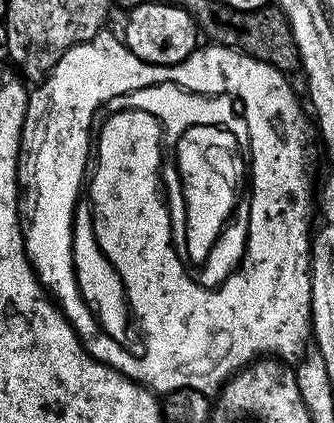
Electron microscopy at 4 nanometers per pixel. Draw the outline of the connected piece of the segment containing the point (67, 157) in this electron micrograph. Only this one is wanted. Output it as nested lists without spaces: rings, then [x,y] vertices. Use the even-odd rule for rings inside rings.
[[[108,33],[96,35],[91,41],[80,43],[71,48],[67,53],[63,53],[63,57],[58,61],[53,70],[36,84],[37,88],[32,88],[29,91],[29,104],[27,105],[27,113],[23,121],[23,129],[21,130],[21,159],[17,163],[17,186],[19,188],[19,206],[21,208],[21,222],[25,233],[25,252],[27,257],[33,262],[33,270],[37,272],[38,279],[51,292],[52,298],[55,300],[58,307],[64,311],[65,316],[69,318],[69,323],[75,329],[75,333],[81,338],[81,343],[87,348],[90,355],[97,359],[100,363],[107,363],[109,367],[113,367],[116,371],[121,371],[131,379],[137,380],[138,383],[149,388],[154,393],[168,393],[170,391],[178,391],[184,387],[190,387],[196,391],[204,391],[206,393],[220,392],[221,388],[225,386],[227,380],[234,373],[241,370],[242,367],[254,362],[258,357],[276,357],[282,361],[297,361],[305,354],[307,348],[311,343],[311,336],[313,334],[313,310],[311,309],[311,252],[313,249],[313,241],[311,238],[311,223],[309,227],[309,202],[314,202],[315,199],[315,183],[309,180],[309,131],[305,128],[305,115],[301,112],[301,107],[297,104],[297,99],[293,96],[293,91],[289,88],[287,80],[281,76],[282,72],[278,68],[272,67],[271,64],[265,63],[261,59],[256,59],[250,55],[244,55],[242,51],[232,51],[230,47],[218,47],[216,45],[201,45],[196,51],[190,53],[181,63],[176,63],[170,67],[163,65],[155,65],[143,61],[139,57],[135,57],[135,53],[131,53],[128,47],[120,38],[117,39]],[[180,87],[185,88],[186,91],[193,91],[197,95],[228,95],[232,97],[243,108],[245,117],[245,124],[249,130],[249,138],[247,140],[247,171],[251,176],[253,175],[253,192],[249,195],[249,215],[247,214],[247,225],[243,228],[235,230],[235,275],[233,279],[206,279],[202,284],[191,281],[186,278],[184,272],[184,265],[179,261],[175,253],[175,240],[173,233],[171,233],[171,217],[169,216],[169,207],[163,198],[161,190],[160,177],[163,171],[157,169],[157,125],[158,120],[156,116],[165,114],[167,111],[173,111],[173,91],[178,91]]]

